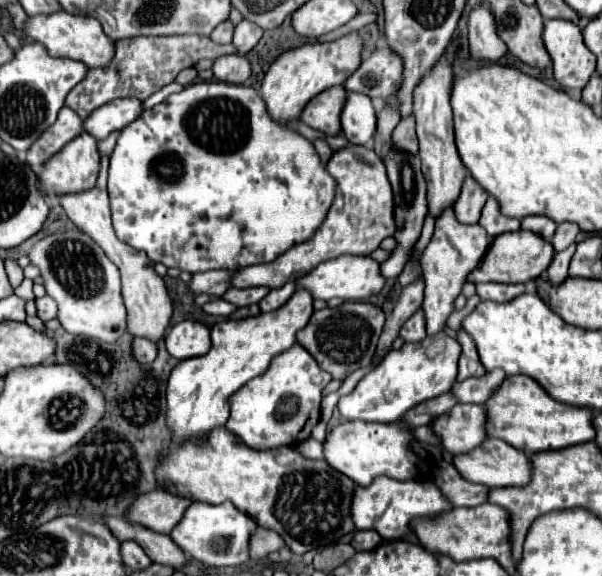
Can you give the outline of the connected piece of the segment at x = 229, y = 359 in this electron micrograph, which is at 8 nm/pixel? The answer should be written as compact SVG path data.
M298 288L294 296L274 312L260 312L258 316L214 324L210 352L182 360L170 374L166 398L172 440L198 440L204 438L206 432L224 426L228 420L228 398L248 380L264 374L276 354L294 346L296 332L308 324L314 312L312 302L312 294L306 288Z

